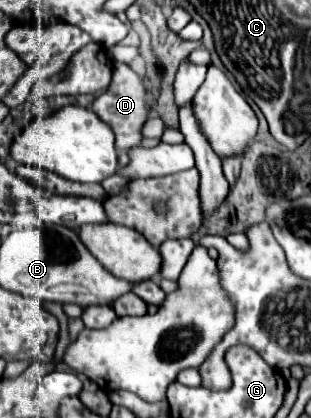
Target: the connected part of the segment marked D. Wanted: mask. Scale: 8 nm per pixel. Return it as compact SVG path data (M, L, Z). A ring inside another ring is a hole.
M114 62L112 82L110 82L108 90L94 100L92 110L98 114L98 118L102 122L106 122L114 130L114 134L116 134L116 150L128 152L128 150L142 144L142 126L148 120L146 96L148 96L148 88L144 84L144 78L140 74L136 74L128 64Z

